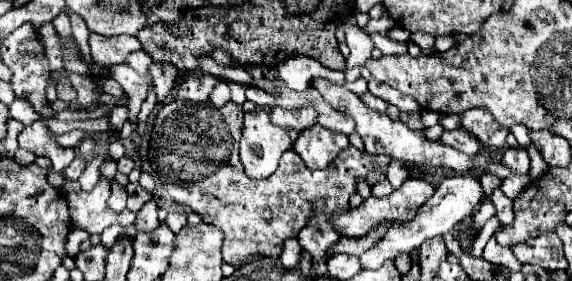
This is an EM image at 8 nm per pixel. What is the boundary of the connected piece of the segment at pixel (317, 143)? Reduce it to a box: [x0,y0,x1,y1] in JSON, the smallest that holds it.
[293,124,349,168]

